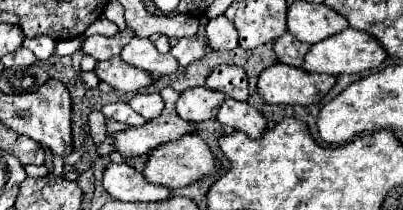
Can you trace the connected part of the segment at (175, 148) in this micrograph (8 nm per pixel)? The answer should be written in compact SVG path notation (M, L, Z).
M185 134L185 138L177 138L177 142L165 142L165 146L157 146L157 150L149 152L149 158L143 168L143 176L151 184L167 186L167 188L183 188L193 184L201 176L207 176L219 168L219 162L207 148L207 144L199 138L199 134Z

